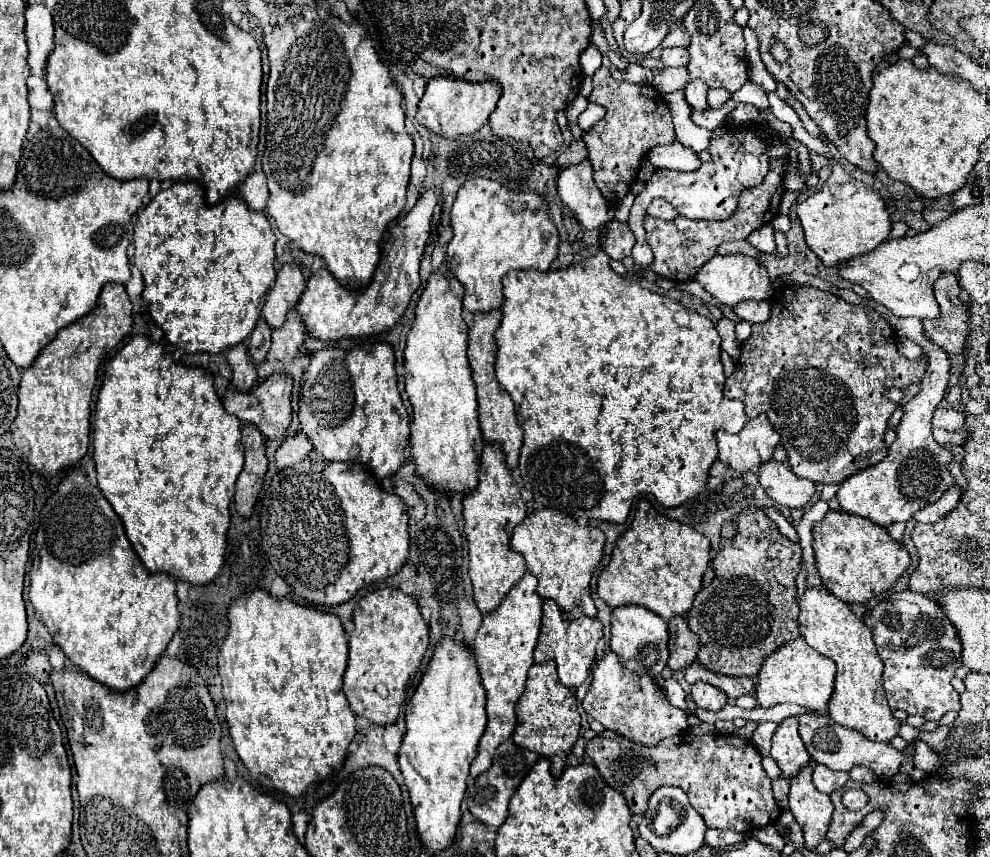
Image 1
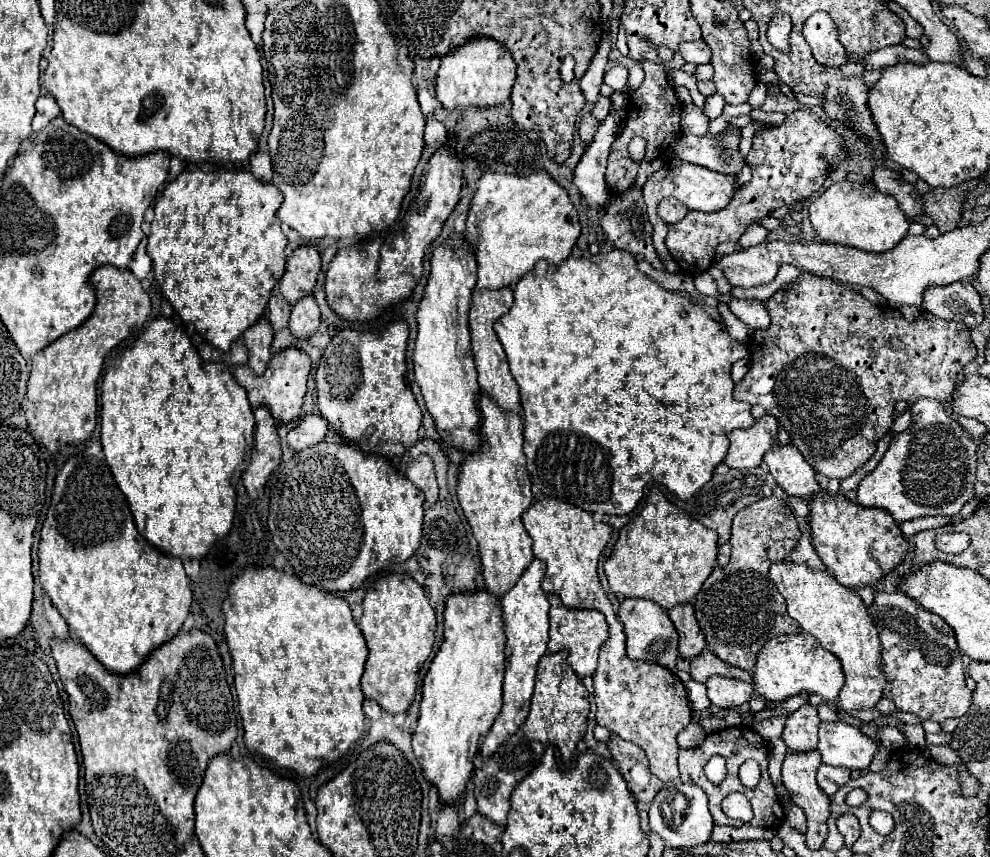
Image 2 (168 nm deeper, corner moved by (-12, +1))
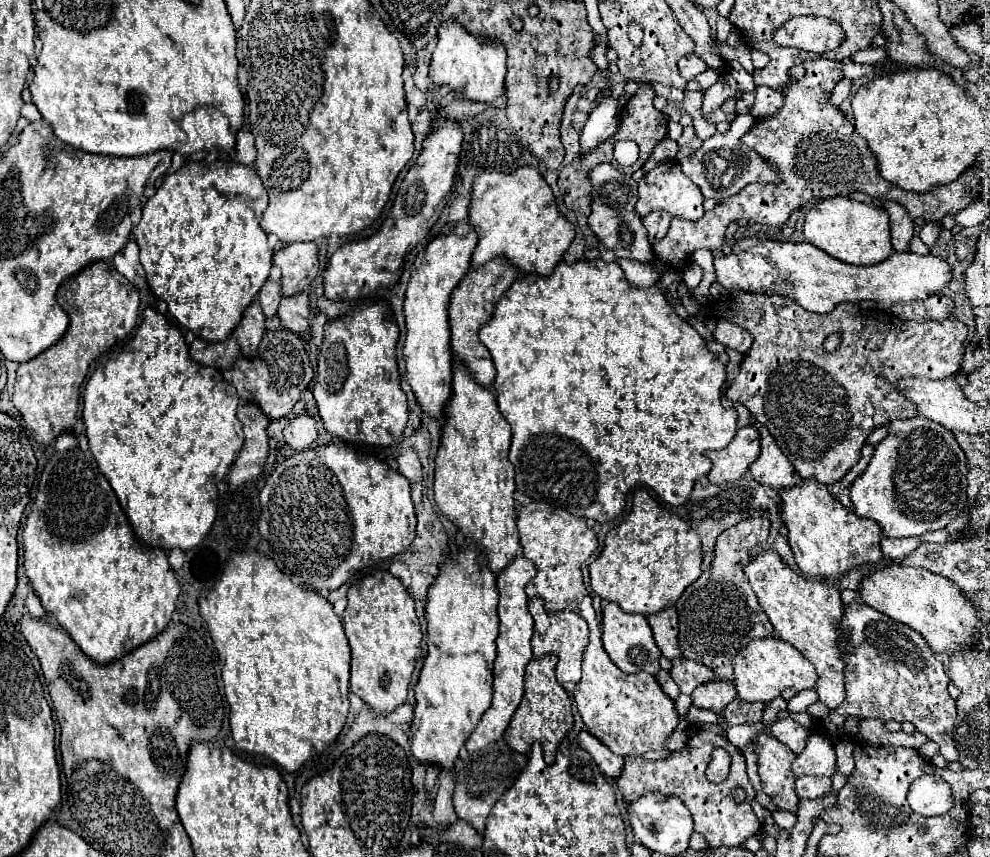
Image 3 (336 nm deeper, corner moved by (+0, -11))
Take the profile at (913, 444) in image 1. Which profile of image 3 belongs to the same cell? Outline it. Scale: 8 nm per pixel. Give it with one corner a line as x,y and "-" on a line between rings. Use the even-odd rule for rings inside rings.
916,416
908,420
894,420
888,424
888,436
874,448
874,456
870,458
866,470
854,480
850,488
850,500
858,516
872,518
880,524
884,536
904,538
904,536
920,536
928,530
940,530
950,520
954,520
964,504
966,504
966,456
962,448
956,444
956,438
944,426

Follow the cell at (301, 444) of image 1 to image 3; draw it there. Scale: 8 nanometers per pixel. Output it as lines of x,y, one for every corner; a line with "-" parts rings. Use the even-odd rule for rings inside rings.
308,412
298,414
286,428
284,428
284,438
290,448
294,450
304,450
310,448
310,444
316,440
318,430
316,430
316,418
310,416

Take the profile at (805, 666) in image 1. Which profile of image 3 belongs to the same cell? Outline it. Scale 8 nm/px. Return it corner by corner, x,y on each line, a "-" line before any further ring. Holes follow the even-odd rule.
756,638
746,648
742,648
734,658
734,686
738,698
744,702
770,702
780,696
784,688
792,688
796,692
810,690
816,684
814,666
788,642
780,638

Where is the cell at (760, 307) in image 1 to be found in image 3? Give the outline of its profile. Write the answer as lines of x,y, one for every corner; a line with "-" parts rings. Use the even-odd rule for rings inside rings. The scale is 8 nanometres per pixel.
720,320
716,324
714,338
716,338
716,342
720,342
740,354
748,354
750,344
752,344
752,336
744,328
734,326
732,322
726,322
726,320

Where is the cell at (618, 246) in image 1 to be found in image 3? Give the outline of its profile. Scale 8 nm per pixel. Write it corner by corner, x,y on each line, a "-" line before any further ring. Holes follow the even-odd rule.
602,162
596,168
590,170
588,174
590,184
594,186
592,190
592,204
590,204
590,216
588,216
588,226
590,230
598,236
598,240
616,252
618,258
632,258
638,262
650,262
654,258
652,246
648,242
648,236
644,232
644,226
640,222
640,214
636,212
636,188
638,182
620,170
616,170
612,164

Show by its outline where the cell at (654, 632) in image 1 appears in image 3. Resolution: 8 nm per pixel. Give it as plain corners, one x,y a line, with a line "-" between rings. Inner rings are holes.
608,602
602,608
602,646
610,660
622,670
622,672
648,672
658,674
660,670
660,650
654,644
654,636
650,630
648,620
642,614
628,614
624,612
616,602

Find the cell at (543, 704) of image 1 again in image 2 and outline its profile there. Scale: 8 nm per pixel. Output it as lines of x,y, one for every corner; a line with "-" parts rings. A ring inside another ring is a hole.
558,652
558,654
544,656
540,660
532,704
530,704
530,714
526,722
522,724
522,732
528,736
528,740
536,740
542,744
550,742
558,746
562,756
572,756
576,750
576,744
586,734
590,702
588,702
588,692
584,684
578,680
572,668
568,668
566,656
568,656
566,652

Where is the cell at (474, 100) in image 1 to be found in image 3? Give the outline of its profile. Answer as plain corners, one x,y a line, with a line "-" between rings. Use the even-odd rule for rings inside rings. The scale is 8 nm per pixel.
446,20
438,28
438,44
430,62
430,78
434,84
448,86
466,100
494,100
504,94
506,76
506,48
500,42
472,36
456,20

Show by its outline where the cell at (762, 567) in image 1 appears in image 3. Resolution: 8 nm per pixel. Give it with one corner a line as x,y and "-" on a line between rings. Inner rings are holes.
752,518
736,524
736,528
728,528
728,532
722,532
714,548
712,566
702,572
702,576
692,582
676,602
680,628
678,644
682,656
706,664
718,678
724,680
734,680
732,656
754,638
768,638
774,630
742,572
744,564
748,564
752,556
750,550
758,548
758,544
766,544
768,532
770,522
764,518

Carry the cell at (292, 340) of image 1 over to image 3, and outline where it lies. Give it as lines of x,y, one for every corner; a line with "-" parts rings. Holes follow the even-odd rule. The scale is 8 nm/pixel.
300,292
296,296
284,296
280,306
278,306
278,316
282,320
282,326
302,334
310,328
308,318
310,318
310,300
306,292

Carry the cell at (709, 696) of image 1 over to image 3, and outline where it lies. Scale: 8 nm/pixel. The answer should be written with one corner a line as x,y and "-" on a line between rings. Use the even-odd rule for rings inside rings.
712,680
702,686
698,686
692,692
692,704
696,708
712,710
712,712
722,712
728,702
736,698
736,688
730,680

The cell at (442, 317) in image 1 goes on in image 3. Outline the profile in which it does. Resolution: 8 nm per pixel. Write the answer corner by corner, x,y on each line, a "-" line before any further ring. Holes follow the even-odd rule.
468,220
456,222
452,232
436,236
424,250
416,256
414,270
408,282
404,314
406,314
406,380
412,386
422,410
434,418
444,416
446,400
450,398
452,382
452,350
450,350
450,326
448,326
448,304
450,294
458,280
470,268
470,256
478,244
478,234

